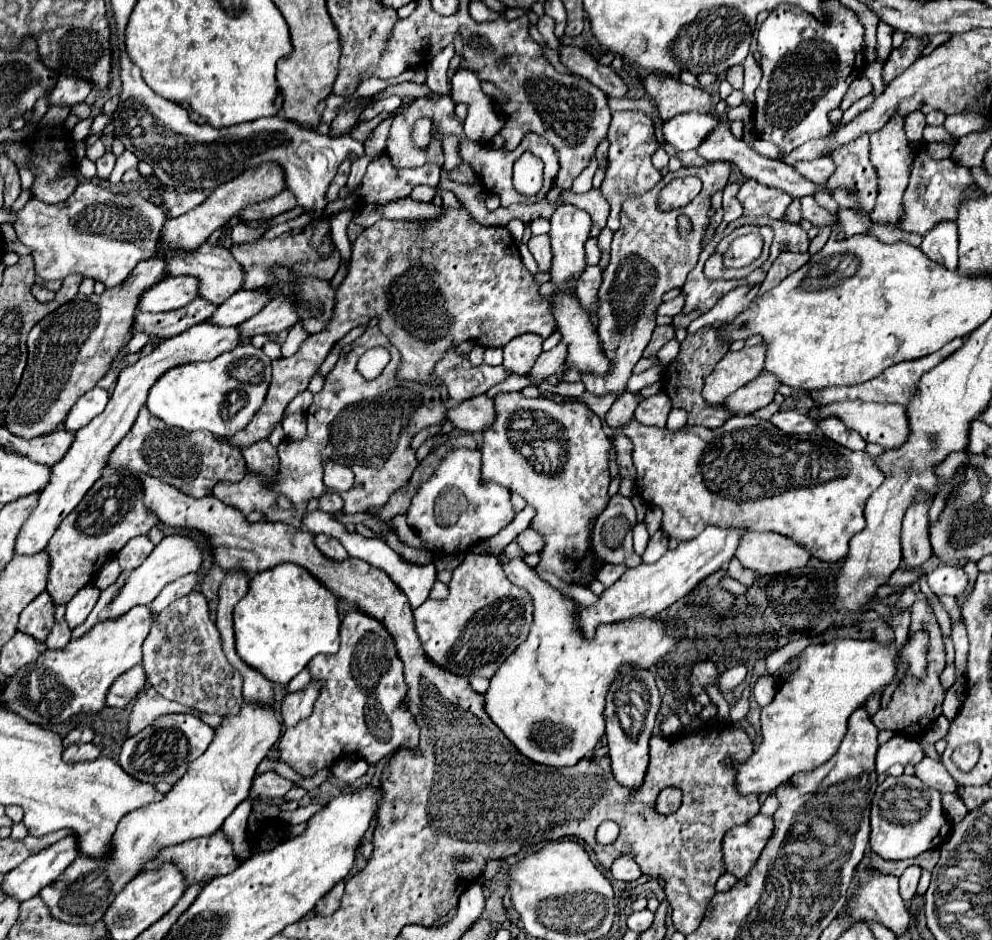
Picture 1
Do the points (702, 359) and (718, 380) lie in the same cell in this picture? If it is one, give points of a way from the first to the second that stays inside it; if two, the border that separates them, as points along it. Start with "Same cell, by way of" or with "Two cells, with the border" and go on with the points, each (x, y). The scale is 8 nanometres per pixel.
Two cells, with the border (721, 405), (710, 406), (706, 404), (703, 401), (702, 390), (704, 380), (714, 371), (716, 364), (730, 351)

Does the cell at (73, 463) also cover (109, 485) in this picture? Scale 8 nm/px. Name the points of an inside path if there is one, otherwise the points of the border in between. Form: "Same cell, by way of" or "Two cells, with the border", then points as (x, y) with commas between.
Two cells, with the border (49, 542), (53, 533), (60, 526), (61, 521), (80, 504), (86, 492), (108, 472)

